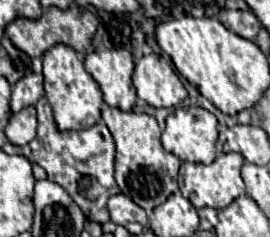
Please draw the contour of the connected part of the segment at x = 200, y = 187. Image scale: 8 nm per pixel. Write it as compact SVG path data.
M225 153L217 157L211 165L201 163L181 163L179 169L179 189L185 199L193 203L195 209L201 207L213 207L213 209L225 209L233 199L245 195L245 183L239 175L243 165L243 157L239 153Z

